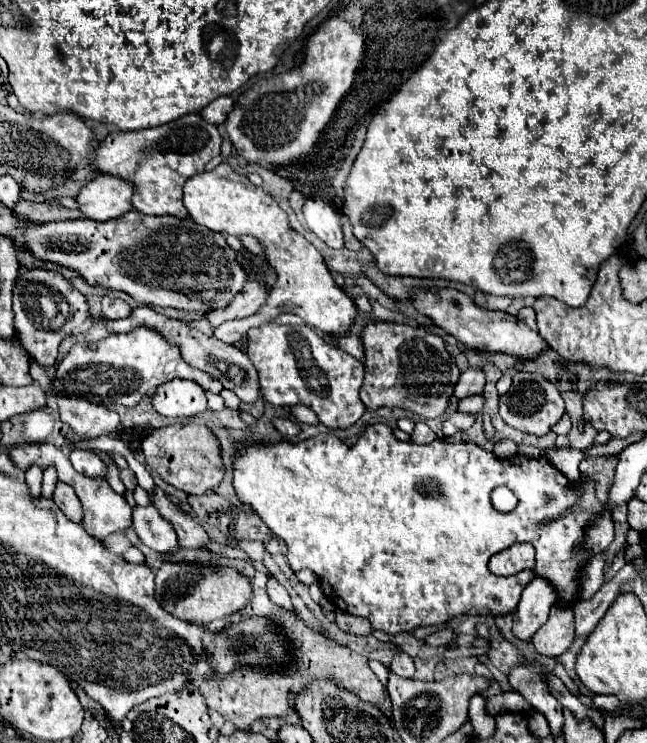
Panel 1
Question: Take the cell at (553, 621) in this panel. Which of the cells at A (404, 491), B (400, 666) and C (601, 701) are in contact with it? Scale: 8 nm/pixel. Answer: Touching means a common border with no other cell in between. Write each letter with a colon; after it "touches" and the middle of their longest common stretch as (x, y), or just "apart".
A: touches (563, 606)
B: apart
C: apart

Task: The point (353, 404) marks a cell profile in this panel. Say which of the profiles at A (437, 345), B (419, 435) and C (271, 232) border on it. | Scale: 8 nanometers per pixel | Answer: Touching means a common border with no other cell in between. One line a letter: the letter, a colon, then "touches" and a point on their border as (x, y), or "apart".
A: touches (361, 387)
B: apart
C: touches (311, 327)

